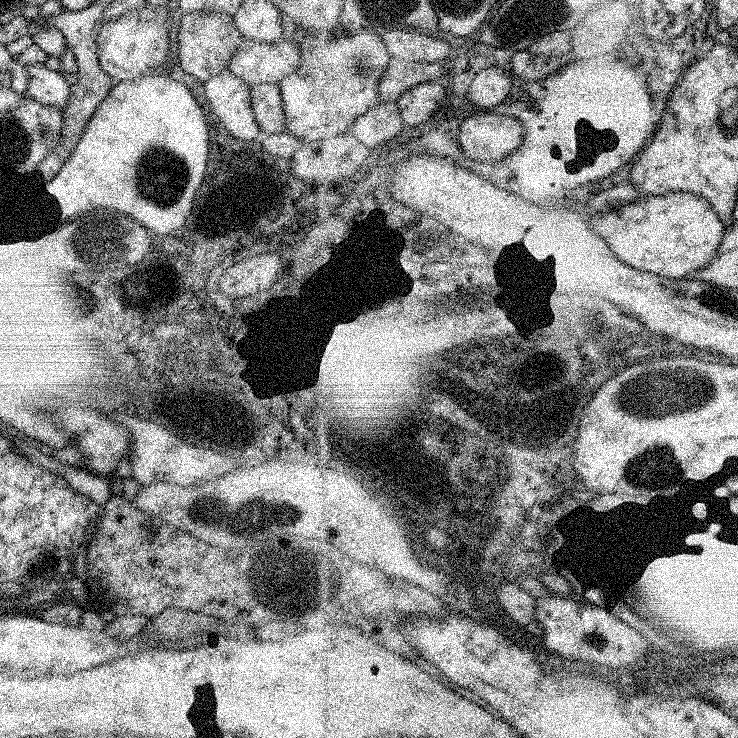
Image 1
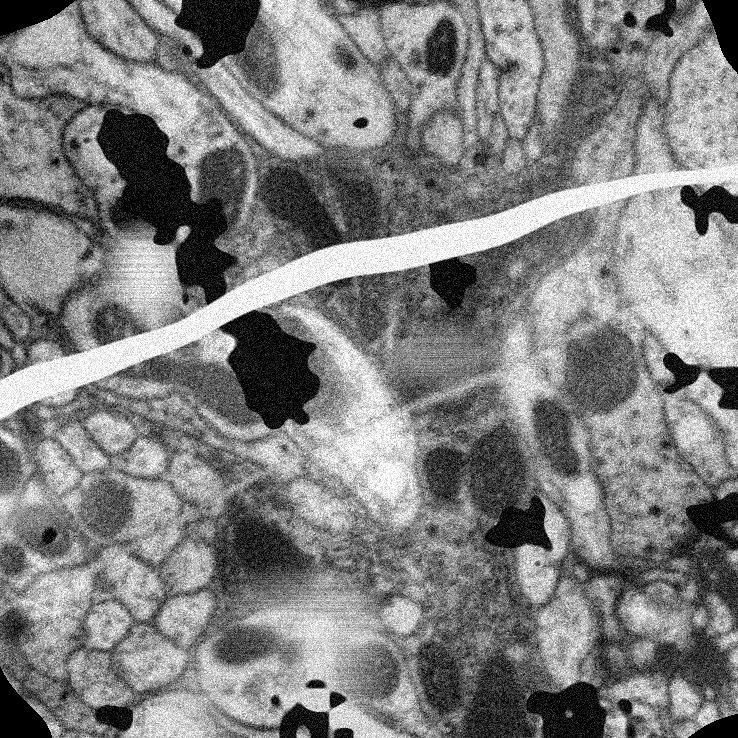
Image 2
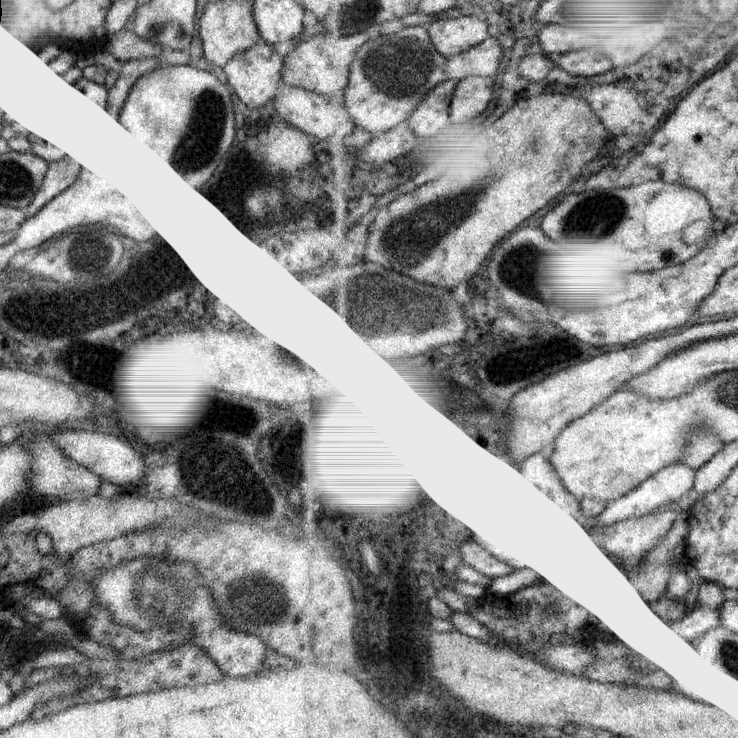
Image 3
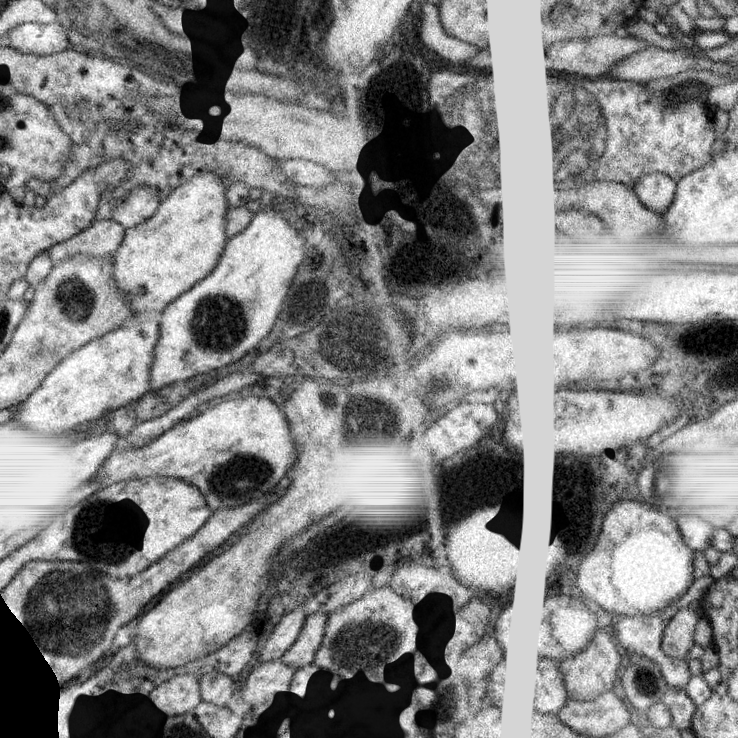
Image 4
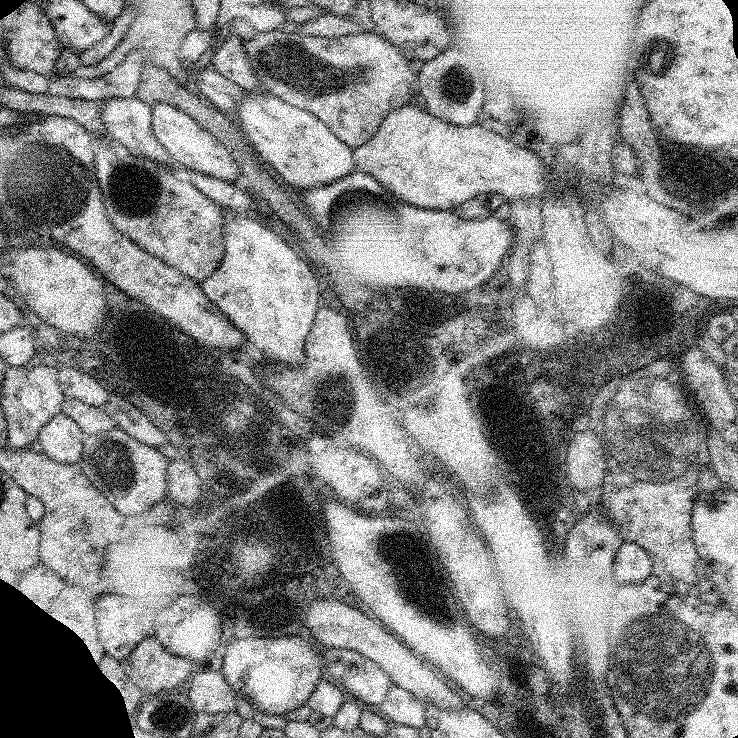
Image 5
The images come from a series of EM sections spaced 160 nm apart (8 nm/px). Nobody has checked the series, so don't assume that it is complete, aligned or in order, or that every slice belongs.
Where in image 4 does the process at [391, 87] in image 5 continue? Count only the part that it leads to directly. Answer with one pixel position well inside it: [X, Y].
[76, 303]

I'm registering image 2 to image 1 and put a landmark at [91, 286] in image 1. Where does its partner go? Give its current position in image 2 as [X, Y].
[416, 659]

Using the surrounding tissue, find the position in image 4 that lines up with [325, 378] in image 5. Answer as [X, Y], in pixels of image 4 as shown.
[352, 414]

